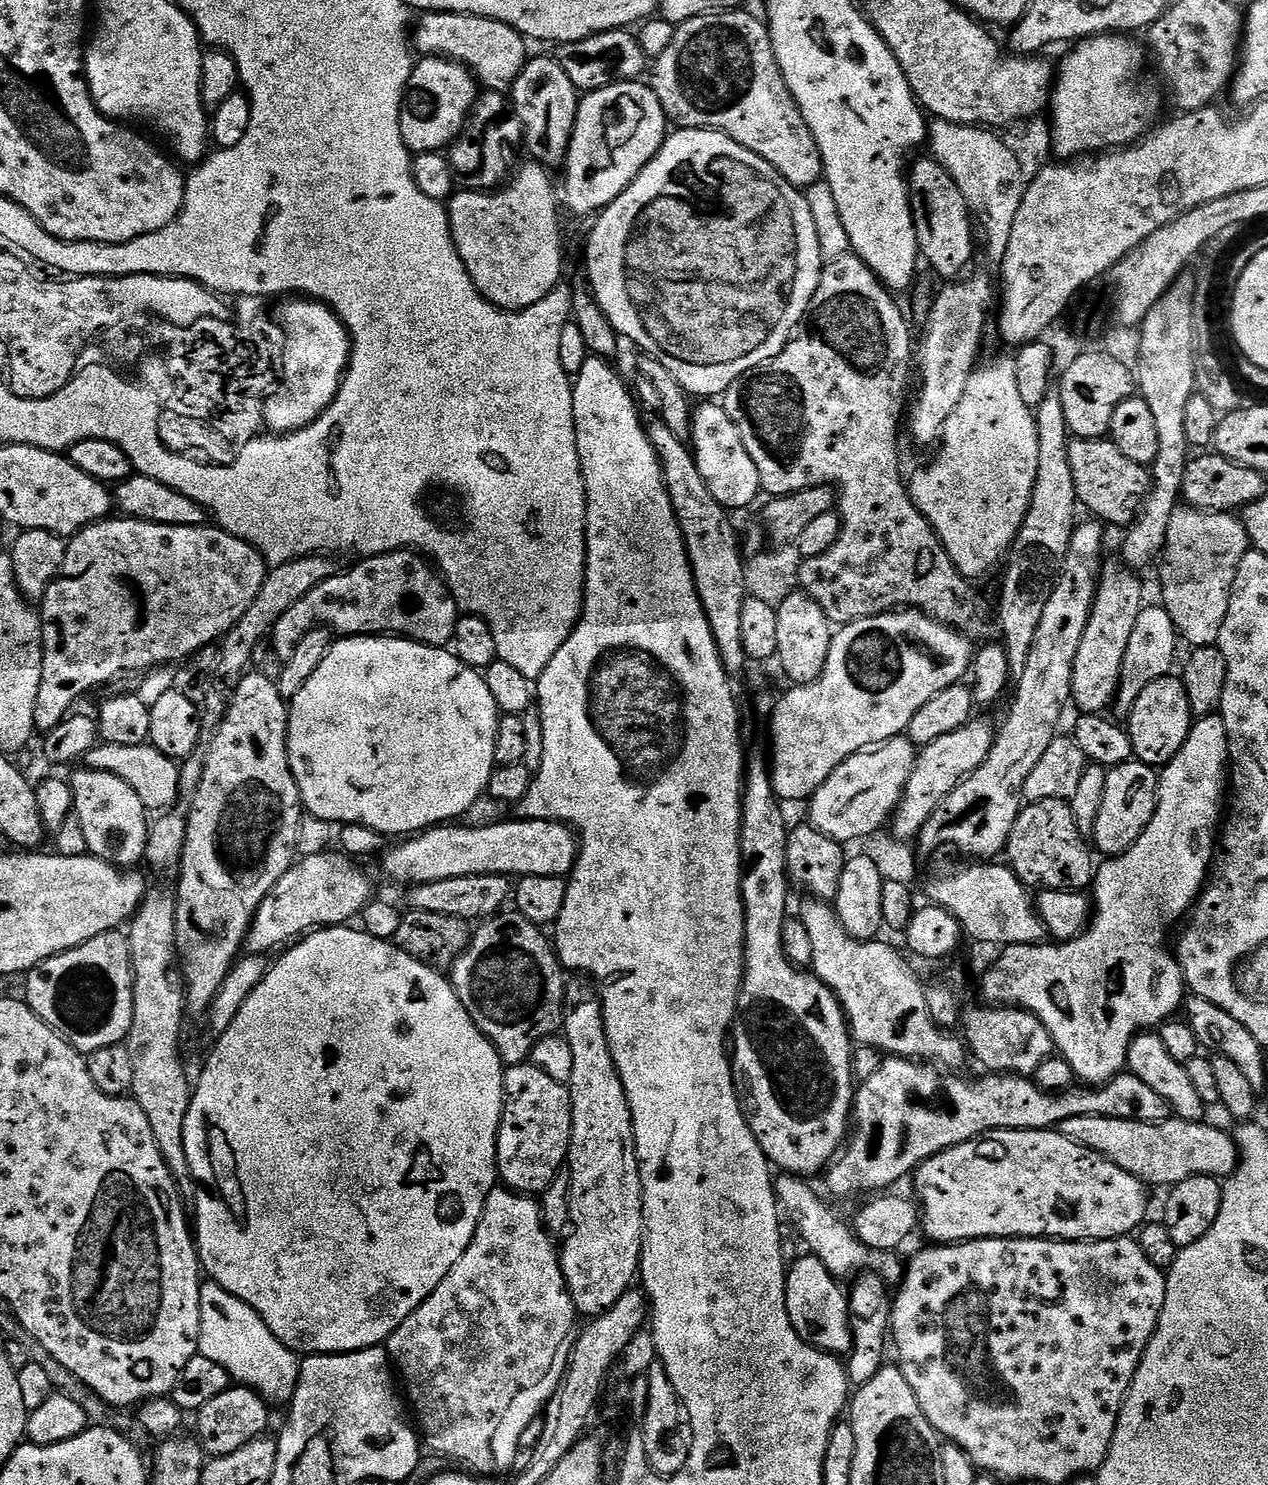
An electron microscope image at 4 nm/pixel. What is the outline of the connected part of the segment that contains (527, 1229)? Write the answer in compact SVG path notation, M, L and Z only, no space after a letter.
M507 1186L493 1187L492 1193L488 1195L484 1203L484 1209L472 1235L470 1246L466 1246L462 1258L458 1258L458 1262L454 1262L450 1274L446 1274L446 1278L442 1278L440 1285L421 1302L418 1310L411 1312L393 1330L392 1335L386 1341L391 1363L398 1369L399 1375L400 1372L404 1375L402 1388L406 1393L407 1403L410 1408L410 1403L412 1403L412 1408L416 1411L417 1418L420 1419L418 1428L422 1433L423 1443L427 1447L429 1444L438 1455L449 1456L452 1460L460 1460L465 1465L476 1460L476 1456L480 1456L480 1452L484 1452L484 1448L488 1448L488 1436L492 1436L492 1432L496 1432L496 1420L500 1420L500 1416L504 1416L504 1408L508 1408L508 1396L516 1396L516 1392L520 1392L520 1388L528 1388L528 1384L536 1384L536 1380L540 1380L540 1376L544 1376L544 1372L548 1372L548 1368L552 1368L552 1364L556 1364L556 1356L560 1356L560 1340L570 1340L573 1335L572 1327L575 1326L576 1320L578 1321L576 1307L572 1305L572 1298L568 1295L568 1283L564 1281L564 1268L560 1264L561 1253L558 1251L557 1245L555 1248L551 1238L548 1237L549 1229L544 1223L541 1205L537 1201L535 1204L532 1200L535 1199L531 1195L514 1192Z

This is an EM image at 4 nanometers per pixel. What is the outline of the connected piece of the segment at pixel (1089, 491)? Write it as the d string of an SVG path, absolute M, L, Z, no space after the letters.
M1108 438L1069 439L1068 458L1079 503L1083 507L1085 504L1093 512L1091 515L1101 521L1130 525L1149 495L1149 469L1138 462L1130 462L1130 458L1126 458L1126 454L1122 454L1122 450L1118 450L1118 446L1114 446Z

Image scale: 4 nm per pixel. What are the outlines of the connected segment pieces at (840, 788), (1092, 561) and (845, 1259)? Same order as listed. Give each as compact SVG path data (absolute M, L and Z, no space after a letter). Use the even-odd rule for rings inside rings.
M898 735L871 750L856 752L846 758L810 797L807 819L812 827L837 842L856 840L859 836L859 840L876 836L883 829L880 827L891 821L896 807L900 805L917 755L917 745Z
M1089 521L1084 524L1079 523L1074 529L1064 565L1053 583L1053 586L1055 585L1053 590L1047 593L1046 607L1042 612L1038 631L1034 634L1034 643L1030 650L1030 658L1027 659L1026 670L1017 679L1018 688L1014 704L1011 706L1001 730L999 728L997 731L987 758L944 799L919 832L918 845L920 844L926 852L934 851L940 844L960 841L966 830L964 819L970 825L970 837L967 838L966 844L972 848L976 858L995 857L992 855L999 851L1001 853L1008 845L1010 830L1013 829L1014 822L1024 806L1023 795L1026 778L1030 776L1031 770L1034 770L1050 742L1056 737L1054 728L1062 714L1062 702L1067 703L1071 699L1073 660L1077 657L1078 646L1081 645L1089 610L1095 603L1095 589L1098 583L1096 573L1099 569L1098 560L1102 550L1102 530L1100 528L1102 526L1097 521Z
M780 1174L775 1177L774 1187L776 1190L776 1202L783 1219L788 1220L800 1231L804 1244L809 1253L818 1257L826 1266L826 1270L832 1276L843 1278L851 1272L859 1273L867 1270L875 1274L889 1285L899 1285L904 1279L905 1265L900 1264L899 1255L895 1251L871 1251L866 1245L861 1244L856 1236L850 1231L849 1225L843 1224L826 1205L820 1201L815 1190L811 1188L807 1179L795 1174ZM859 1268L864 1268L860 1269Z

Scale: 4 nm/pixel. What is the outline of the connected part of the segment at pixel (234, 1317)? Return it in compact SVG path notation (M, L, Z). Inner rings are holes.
M204 1282L200 1286L200 1347L199 1355L218 1362L228 1371L229 1377L241 1385L260 1393L272 1400L291 1401L296 1392L296 1379L300 1377L300 1360L297 1353L286 1347L266 1326L264 1319L246 1302L232 1296L215 1282Z

